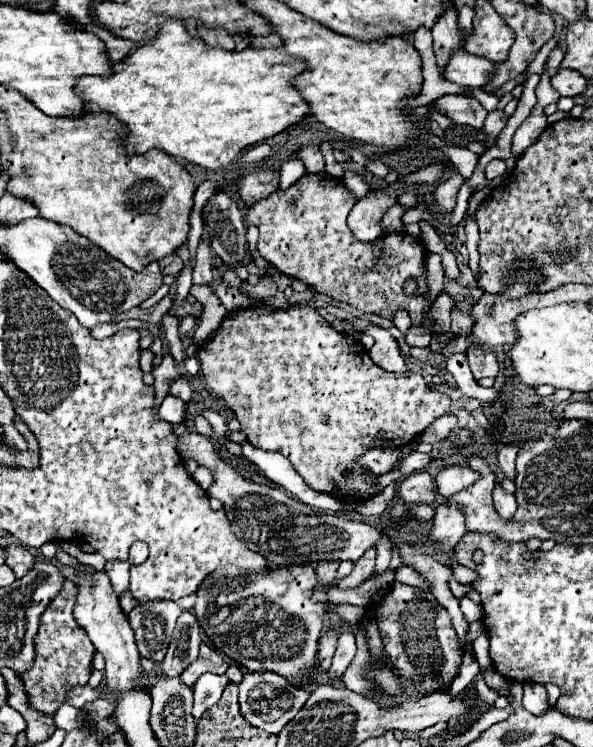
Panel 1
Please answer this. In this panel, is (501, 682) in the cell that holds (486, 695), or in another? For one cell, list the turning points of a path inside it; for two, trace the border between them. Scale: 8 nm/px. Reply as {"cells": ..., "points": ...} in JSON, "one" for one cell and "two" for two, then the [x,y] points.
{"cells":"two","points":[[480,674],[483,676],[485,683],[489,686],[489,689],[492,689],[493,691],[499,693],[499,696]]}

